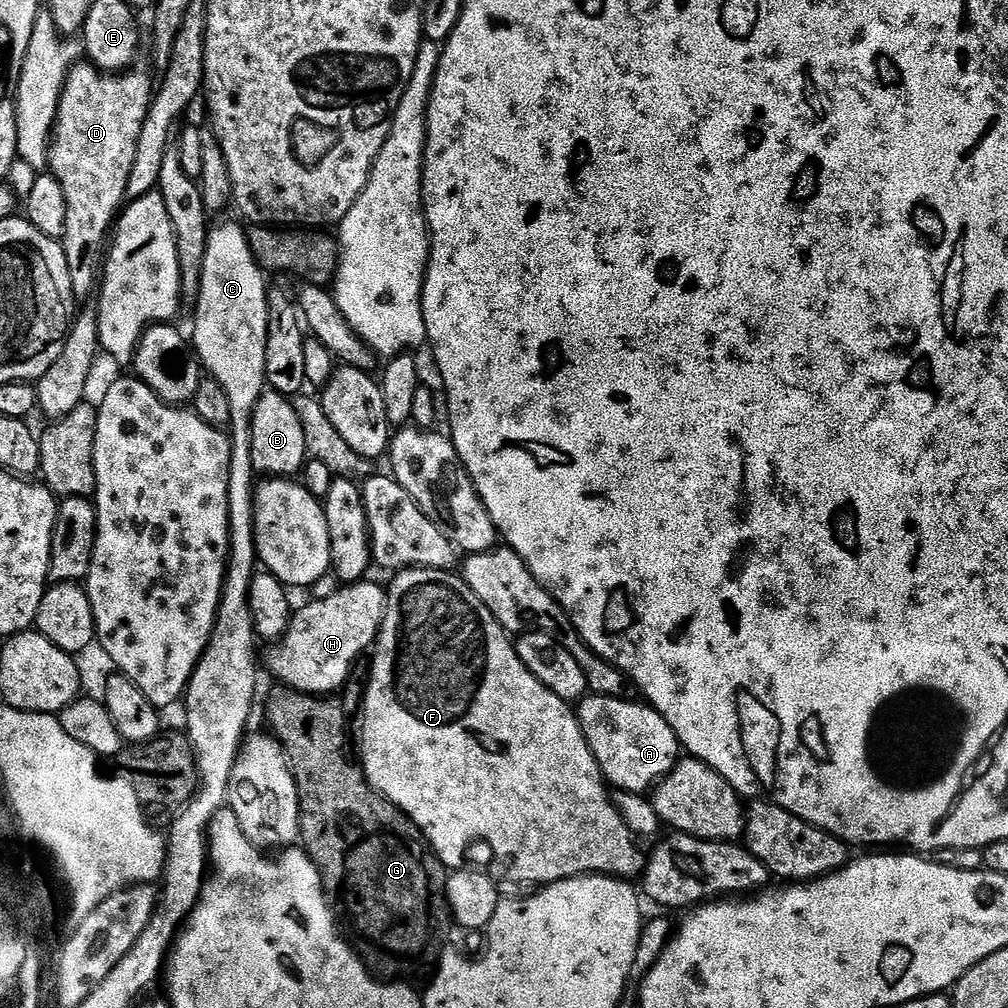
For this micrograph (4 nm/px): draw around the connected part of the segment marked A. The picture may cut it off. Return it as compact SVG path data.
M589 694L579 701L578 715L586 742L595 754L604 779L613 789L648 794L671 774L682 756L680 740L651 704Z

